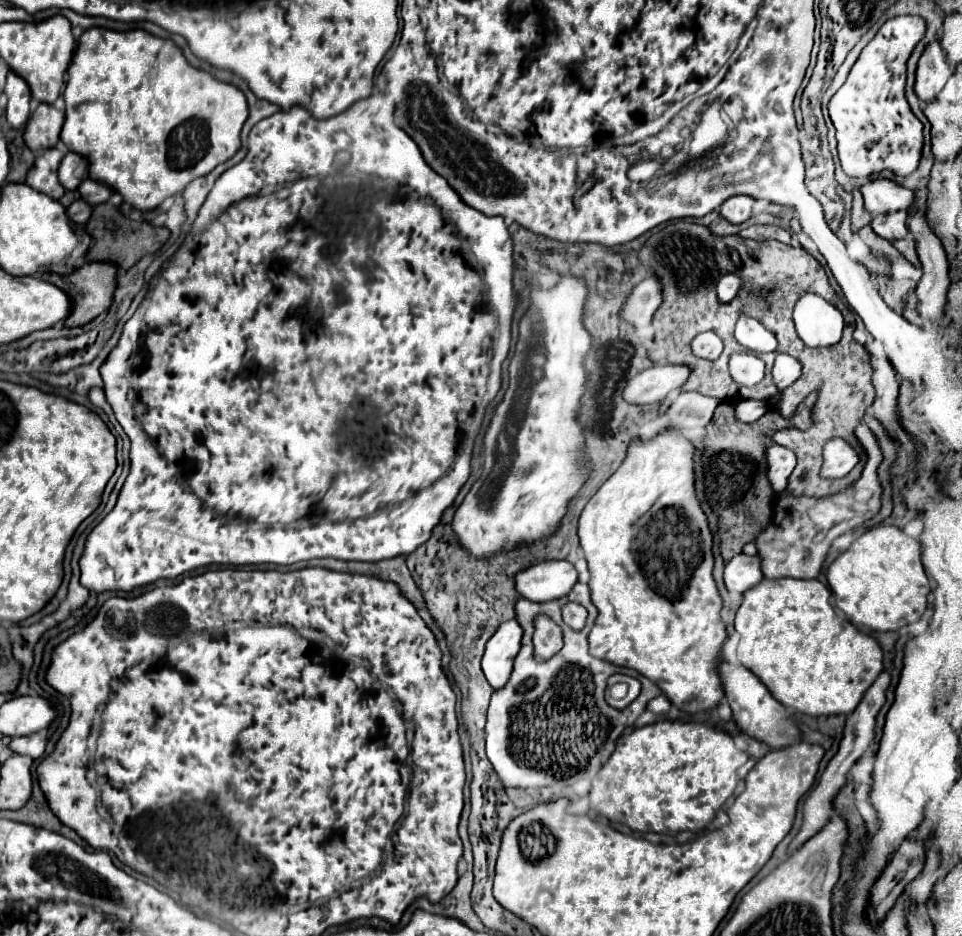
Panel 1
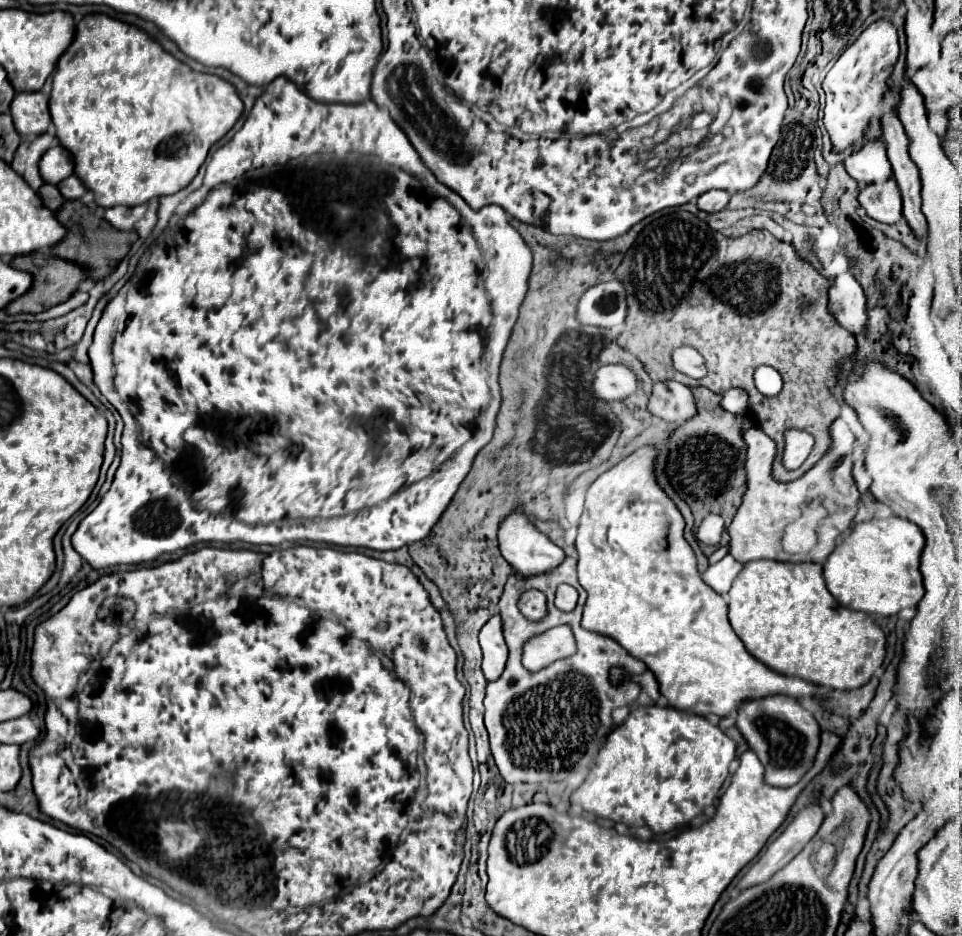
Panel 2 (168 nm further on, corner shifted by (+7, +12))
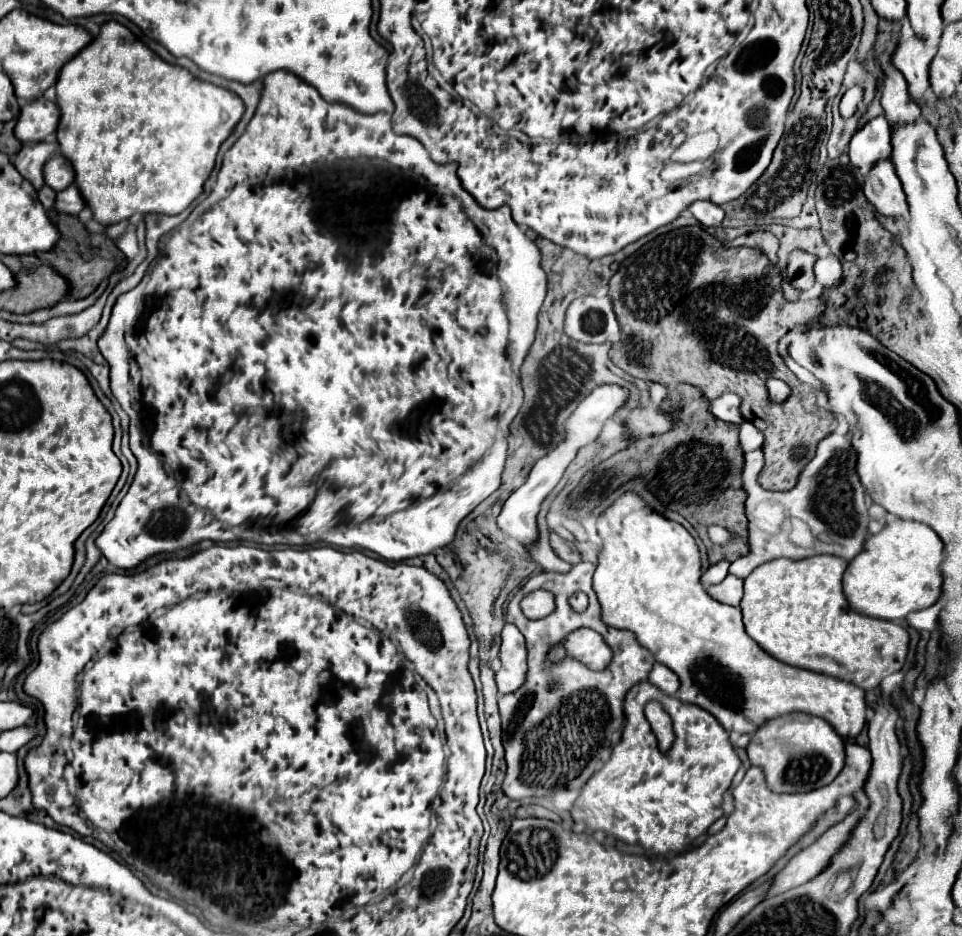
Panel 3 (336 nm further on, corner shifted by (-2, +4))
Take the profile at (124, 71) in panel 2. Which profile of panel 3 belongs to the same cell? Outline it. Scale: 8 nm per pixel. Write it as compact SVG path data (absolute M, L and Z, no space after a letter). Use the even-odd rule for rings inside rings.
M107 21L105 25L101 25L99 35L63 67L55 87L57 87L57 105L61 109L61 121L59 121L59 127L57 127L57 139L59 139L59 145L61 145L61 153L67 155L67 159L73 161L75 183L77 183L81 195L85 195L87 207L91 207L93 219L99 221L101 225L113 225L113 223L125 221L125 219L133 217L135 213L177 215L181 211L185 211L203 193L205 181L209 179L209 175L215 167L215 157L217 157L221 143L235 131L237 123L241 121L241 117L245 113L243 101L233 91L227 91L227 89L217 87L213 83L199 81L187 69L169 65L157 53L153 53L147 45L143 45L127 27L123 27L117 21Z

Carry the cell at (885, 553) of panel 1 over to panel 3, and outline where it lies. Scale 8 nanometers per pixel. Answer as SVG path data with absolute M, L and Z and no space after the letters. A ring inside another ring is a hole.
M897 519L883 527L877 535L865 539L861 553L849 561L845 575L843 575L843 593L853 611L859 615L885 619L885 621L901 621L913 611L921 611L931 607L941 595L941 571L939 565L943 561L943 541L939 535L933 533L931 527L917 523L917 521L903 521Z

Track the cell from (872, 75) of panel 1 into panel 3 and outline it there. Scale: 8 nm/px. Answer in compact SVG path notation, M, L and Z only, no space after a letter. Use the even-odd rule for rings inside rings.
M853 85L853 87L849 87L845 91L845 95L841 97L841 103L839 103L839 111L841 111L841 115L845 119L849 119L849 117L853 117L857 113L857 109L859 109L859 105L863 101L863 95L865 95L865 91L863 91L861 85Z

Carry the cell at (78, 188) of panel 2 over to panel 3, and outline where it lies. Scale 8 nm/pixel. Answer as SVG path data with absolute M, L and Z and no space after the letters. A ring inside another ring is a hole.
M71 185L71 187L67 187L67 191L57 193L57 203L55 203L57 211L77 215L83 207L85 207L85 199L83 199L81 191L77 189L77 185Z

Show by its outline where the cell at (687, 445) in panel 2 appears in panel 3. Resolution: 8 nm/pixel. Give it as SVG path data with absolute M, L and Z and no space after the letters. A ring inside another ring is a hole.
M687 383L671 387L671 401L681 403L683 411L677 421L677 427L663 435L653 435L635 441L629 449L615 453L593 471L589 471L583 481L571 493L571 505L593 509L615 491L627 479L641 475L647 479L649 489L673 511L681 513L699 533L701 541L707 547L709 563L733 561L747 553L747 517L745 517L745 499L741 473L743 473L743 451L739 447L739 425L729 425L717 419L709 411L709 399L697 387ZM723 525L731 531L731 543L725 547L711 545L707 541L707 527Z

